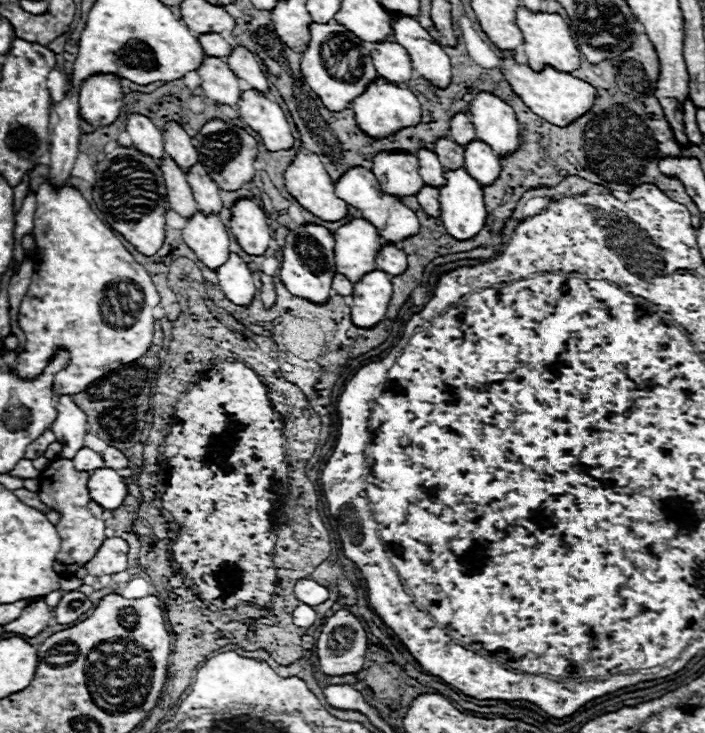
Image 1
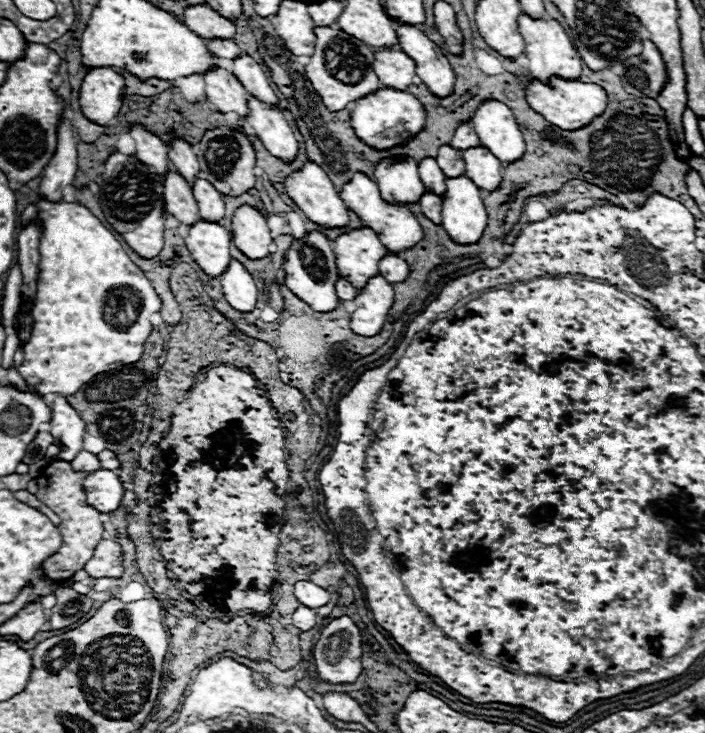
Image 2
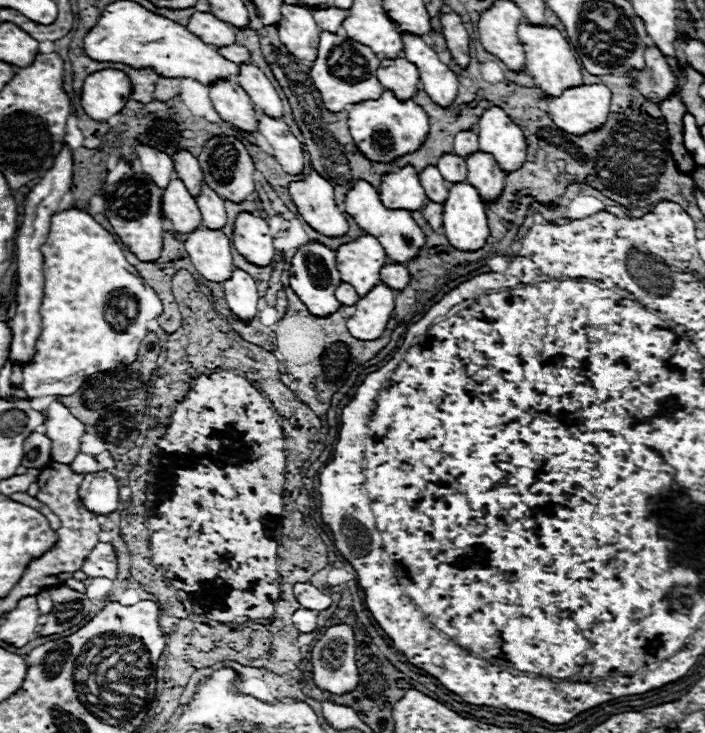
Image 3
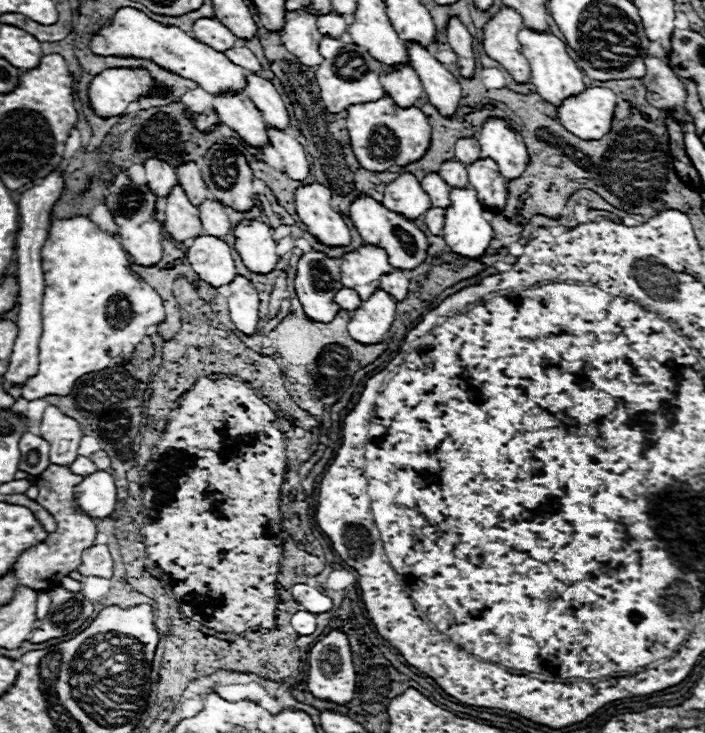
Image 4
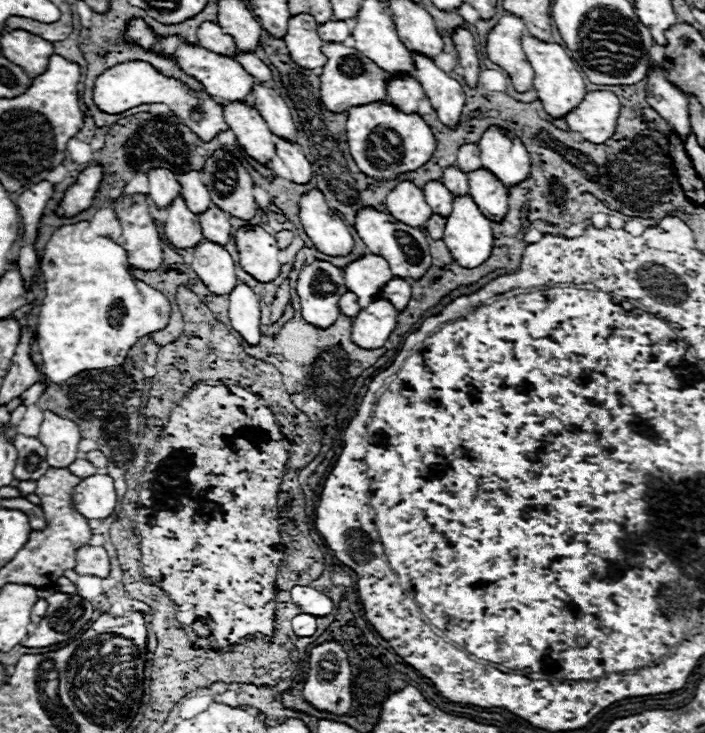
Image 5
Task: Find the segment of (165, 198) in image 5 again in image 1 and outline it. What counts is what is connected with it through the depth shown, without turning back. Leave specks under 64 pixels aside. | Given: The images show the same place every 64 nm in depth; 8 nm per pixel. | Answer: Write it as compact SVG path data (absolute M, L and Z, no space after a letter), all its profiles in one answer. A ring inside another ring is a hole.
M128 114L126 130L132 136L134 146L140 148L140 152L148 152L148 156L154 156L158 160L164 156L162 132L152 124L150 118L142 114Z

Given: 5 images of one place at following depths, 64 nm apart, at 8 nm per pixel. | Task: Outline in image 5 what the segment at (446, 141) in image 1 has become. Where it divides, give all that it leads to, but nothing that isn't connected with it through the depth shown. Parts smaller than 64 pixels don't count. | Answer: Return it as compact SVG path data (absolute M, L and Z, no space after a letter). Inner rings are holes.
M448 166L442 174L442 182L452 194L468 194L468 190L470 190L468 178L458 166Z

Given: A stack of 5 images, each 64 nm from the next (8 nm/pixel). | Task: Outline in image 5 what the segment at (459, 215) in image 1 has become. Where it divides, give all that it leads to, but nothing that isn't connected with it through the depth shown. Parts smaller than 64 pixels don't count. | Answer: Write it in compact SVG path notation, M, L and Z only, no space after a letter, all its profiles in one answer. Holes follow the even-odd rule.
M470 194L452 196L452 212L446 220L444 242L462 266L476 268L492 252L492 228L490 220L480 212Z

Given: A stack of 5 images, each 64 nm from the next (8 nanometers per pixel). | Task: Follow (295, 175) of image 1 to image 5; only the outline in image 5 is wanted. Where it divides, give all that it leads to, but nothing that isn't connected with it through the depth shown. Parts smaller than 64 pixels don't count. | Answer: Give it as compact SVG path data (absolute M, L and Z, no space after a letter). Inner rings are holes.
M318 188L302 194L298 208L300 224L304 226L304 232L310 236L310 240L320 252L330 256L352 252L354 238L350 230L334 214L334 210L326 206L324 194Z

